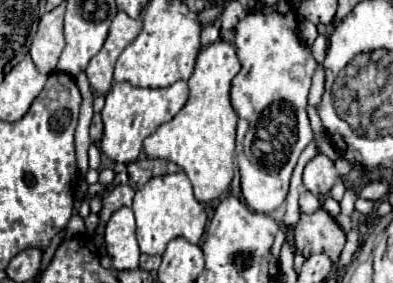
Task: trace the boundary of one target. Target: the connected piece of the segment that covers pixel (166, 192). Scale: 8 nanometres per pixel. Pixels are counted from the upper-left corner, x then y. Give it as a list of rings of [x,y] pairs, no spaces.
[[[184,172],[150,178],[140,190],[136,190],[132,210],[136,220],[138,246],[144,254],[162,256],[166,244],[178,236],[198,244],[208,222],[204,206],[194,198],[192,184]]]

